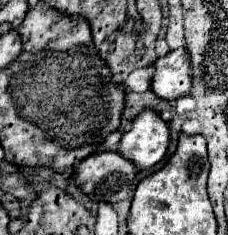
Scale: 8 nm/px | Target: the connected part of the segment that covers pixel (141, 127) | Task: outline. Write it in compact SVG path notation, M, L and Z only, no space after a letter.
M155 111L139 113L129 131L123 133L117 151L139 169L149 169L159 163L169 147L169 127Z

